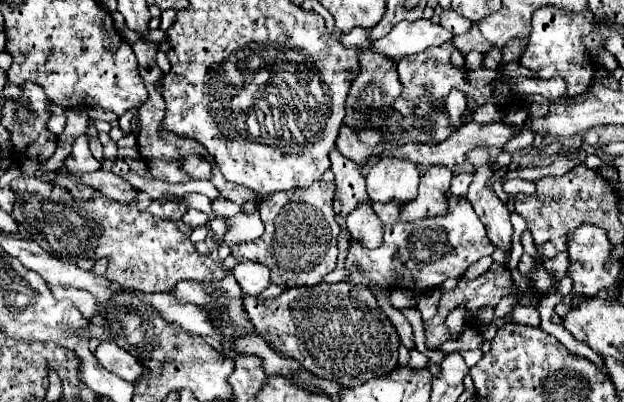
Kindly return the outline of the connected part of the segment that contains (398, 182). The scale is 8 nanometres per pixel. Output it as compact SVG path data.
M382 156L366 176L368 196L372 198L372 202L410 202L418 194L418 182L418 166L398 156Z

